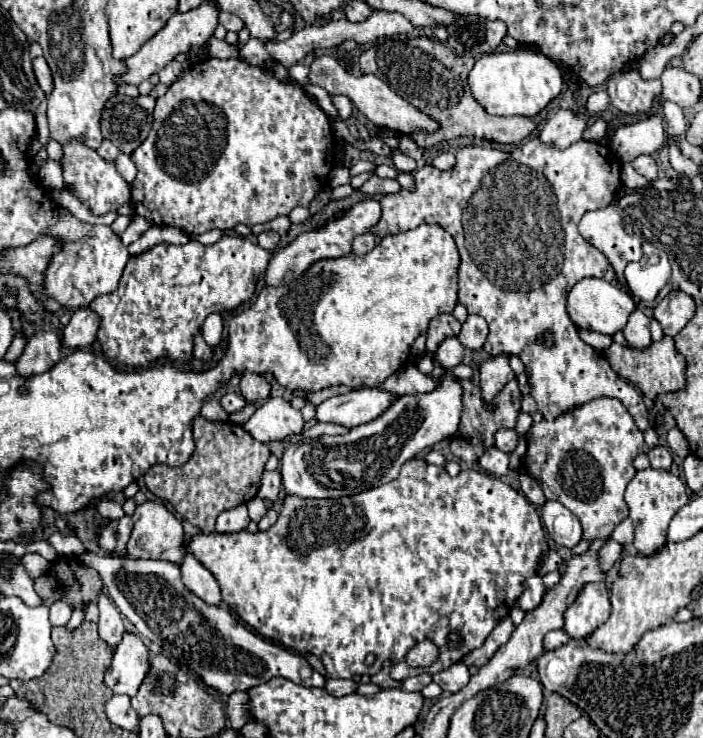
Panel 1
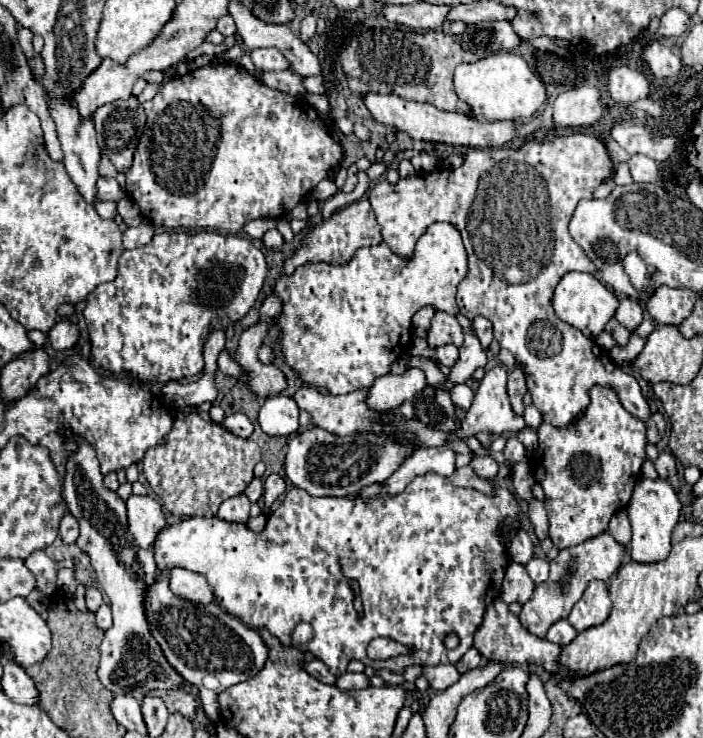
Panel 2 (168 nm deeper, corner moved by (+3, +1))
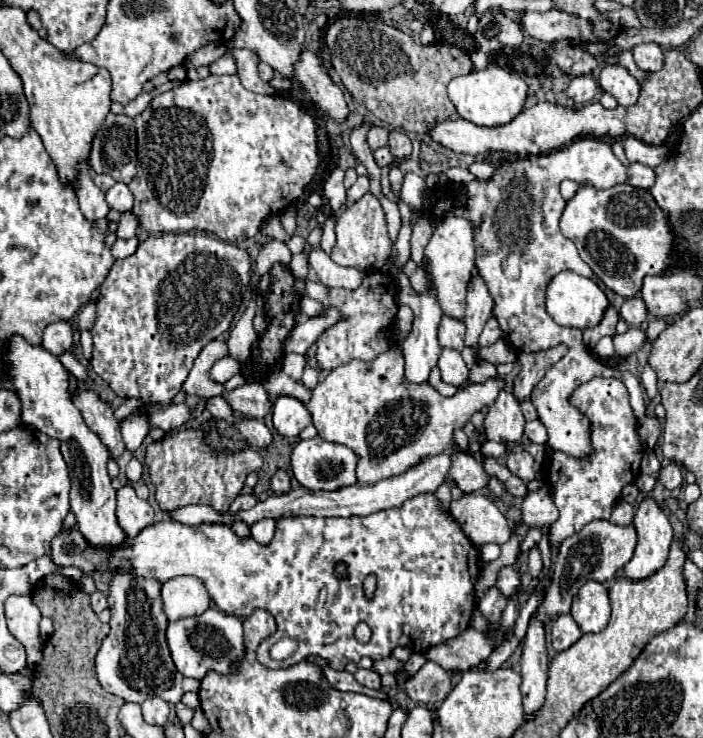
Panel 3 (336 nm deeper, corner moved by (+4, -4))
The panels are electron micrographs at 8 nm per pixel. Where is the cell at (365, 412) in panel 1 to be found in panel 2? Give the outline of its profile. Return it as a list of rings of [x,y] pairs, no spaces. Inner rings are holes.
[[[408,369],[402,375],[384,375],[372,383],[366,393],[366,403],[370,409],[384,413],[388,409],[400,407],[404,401],[412,401],[418,391],[426,387],[426,377],[422,369]]]

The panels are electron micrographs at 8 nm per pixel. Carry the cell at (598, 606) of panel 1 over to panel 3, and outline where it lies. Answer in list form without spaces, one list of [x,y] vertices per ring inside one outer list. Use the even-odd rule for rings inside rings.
[[[585,582],[571,604],[571,616],[579,624],[581,632],[601,632],[609,622],[611,606],[607,588],[601,582]]]

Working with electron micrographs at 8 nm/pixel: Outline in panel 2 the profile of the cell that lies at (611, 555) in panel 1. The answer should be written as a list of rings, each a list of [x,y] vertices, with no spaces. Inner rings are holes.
[[[620,509],[618,513],[614,513],[614,517],[610,519],[608,531],[612,533],[612,537],[614,537],[616,543],[620,543],[624,547],[630,543],[630,535],[632,535],[630,533],[630,521],[628,521],[628,515],[626,515],[624,509]]]

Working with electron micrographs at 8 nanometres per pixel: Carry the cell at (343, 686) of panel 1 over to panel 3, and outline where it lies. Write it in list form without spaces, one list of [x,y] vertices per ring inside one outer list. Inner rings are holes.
[[[359,668],[355,678],[357,678],[357,682],[361,682],[367,688],[381,688],[381,676],[377,672],[373,672],[373,670],[361,670]]]

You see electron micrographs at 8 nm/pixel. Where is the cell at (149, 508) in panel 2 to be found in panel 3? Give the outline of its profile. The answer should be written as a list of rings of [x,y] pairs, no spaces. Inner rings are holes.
[[[125,484],[117,490],[117,522],[127,536],[137,536],[145,526],[153,524],[153,508],[147,500],[141,500],[133,486]]]

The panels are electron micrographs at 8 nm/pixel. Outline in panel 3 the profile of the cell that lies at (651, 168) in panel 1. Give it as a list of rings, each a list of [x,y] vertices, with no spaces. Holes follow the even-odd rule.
[[[631,164],[629,172],[627,172],[627,182],[631,186],[649,190],[653,186],[653,182],[655,182],[655,172],[653,172],[653,168],[649,168],[645,164]]]

